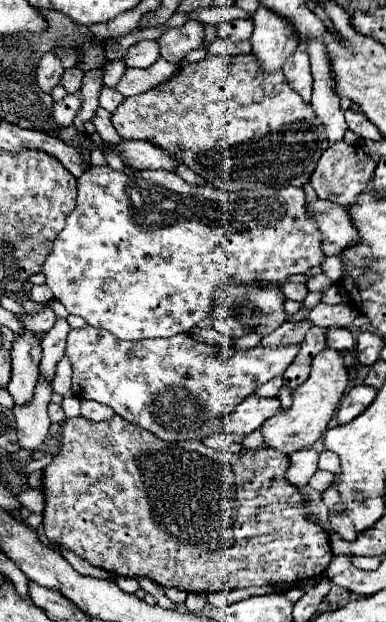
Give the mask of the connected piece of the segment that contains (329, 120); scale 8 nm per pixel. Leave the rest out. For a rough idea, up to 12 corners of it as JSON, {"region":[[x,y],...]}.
{"region":[[309,41],[311,107],[329,145],[343,141],[347,125],[327,53]]}

